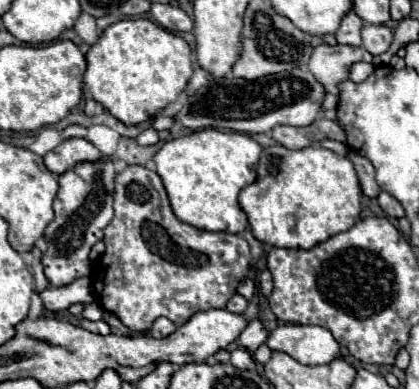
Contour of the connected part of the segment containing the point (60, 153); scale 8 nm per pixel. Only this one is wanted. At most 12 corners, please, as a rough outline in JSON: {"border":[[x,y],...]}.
{"border":[[81,137],[65,139],[43,159],[51,173],[61,175],[75,163],[103,157]]}

